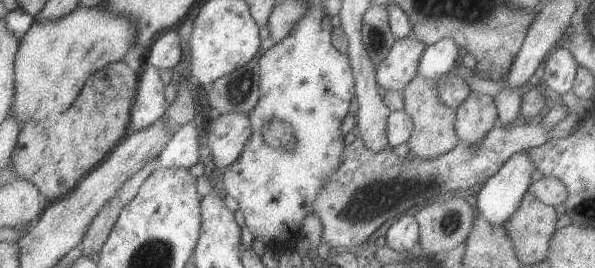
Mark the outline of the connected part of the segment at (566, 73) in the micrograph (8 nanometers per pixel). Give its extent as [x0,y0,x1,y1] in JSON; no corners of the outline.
[543,46,579,95]

